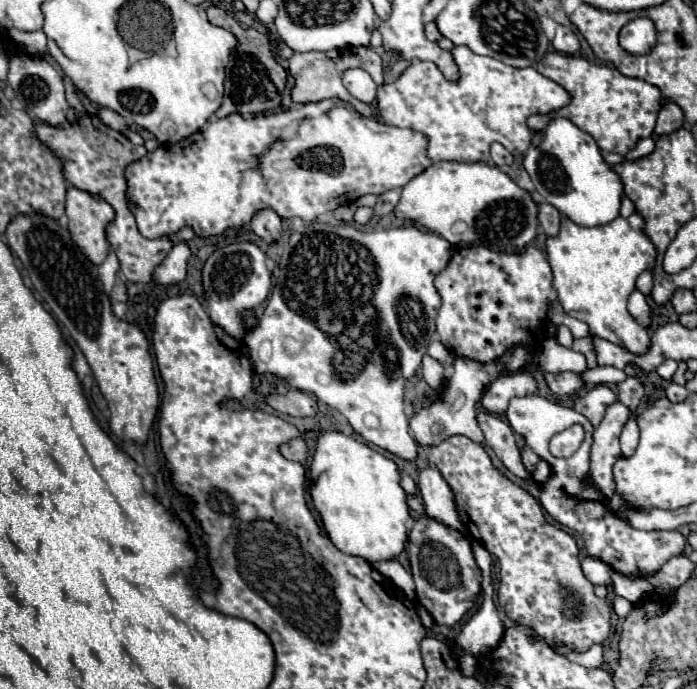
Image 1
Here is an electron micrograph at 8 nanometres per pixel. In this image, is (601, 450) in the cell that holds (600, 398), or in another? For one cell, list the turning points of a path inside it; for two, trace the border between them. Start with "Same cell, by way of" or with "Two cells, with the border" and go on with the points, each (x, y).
Two cells, with the border (593, 427), (600, 424), (605, 419), (607, 409), (619, 401)

